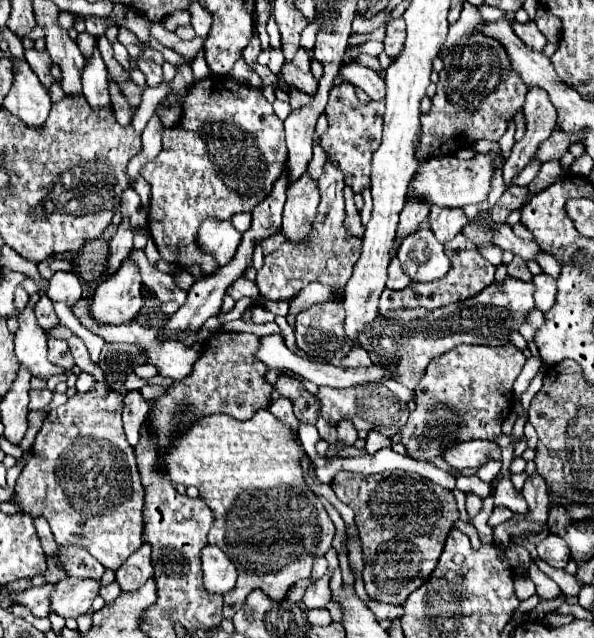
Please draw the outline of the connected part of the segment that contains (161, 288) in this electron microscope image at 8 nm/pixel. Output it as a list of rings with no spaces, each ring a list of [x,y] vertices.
[[[132,250],[130,256],[134,256],[134,262],[138,262],[138,268],[140,268],[140,274],[142,274],[144,284],[150,286],[162,302],[164,302],[164,300],[174,300],[174,302],[178,302],[180,306],[186,302],[186,290],[178,288],[168,274],[156,270],[156,268],[148,262],[148,258],[146,258],[146,254],[144,254],[142,250]]]

